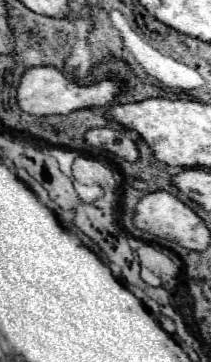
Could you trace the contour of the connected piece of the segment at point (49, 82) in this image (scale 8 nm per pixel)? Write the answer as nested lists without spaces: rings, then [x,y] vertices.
[[[38,66],[28,68],[18,84],[16,90],[16,102],[18,106],[34,116],[46,116],[46,114],[68,114],[80,108],[94,108],[94,106],[106,106],[114,100],[114,96],[122,90],[122,82],[114,80],[102,80],[92,86],[80,86],[72,82],[68,76],[64,76],[60,70],[52,66]]]

